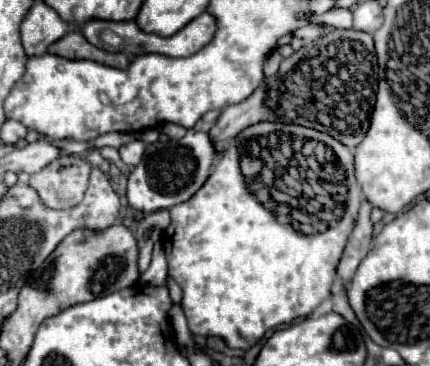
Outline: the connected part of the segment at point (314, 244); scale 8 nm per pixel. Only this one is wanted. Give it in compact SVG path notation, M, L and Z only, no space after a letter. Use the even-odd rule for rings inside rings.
M284 123L283 133L289 133L293 138L323 141L327 147L333 149L333 151L329 151L327 171L321 173L321 175L325 175L325 179L309 181L309 197L303 197L303 199L295 197L293 201L277 201L277 207L285 205L285 203L291 207L289 223L297 231L303 231L303 233L295 233L295 229L291 229L291 225L279 223L275 213L271 213L269 209L263 209L263 205L259 205L257 197L245 185L243 173L239 168L241 154L239 143L233 141L227 143L227 149L221 153L219 161L215 163L215 169L211 171L211 177L201 187L201 191L187 203L181 203L181 205L175 205L169 209L171 225L165 231L163 245L165 245L167 263L169 263L169 275L183 289L181 305L183 305L185 317L189 319L189 327L191 327L193 335L213 335L213 337L225 339L229 347L251 349L255 343L261 341L261 337L269 329L275 329L279 325L289 325L297 317L307 317L311 311L317 309L317 305L321 305L331 295L335 269L337 269L339 257L345 249L347 237L349 237L351 229L355 227L359 203L363 197L361 187L353 173L353 153L343 143L335 141L331 135L315 131L315 129L307 129L307 127L294 123ZM335 155L347 171L347 187L349 187L347 209L345 209L347 187L345 187L345 177L343 177L345 171L343 171L343 167L339 167Z

